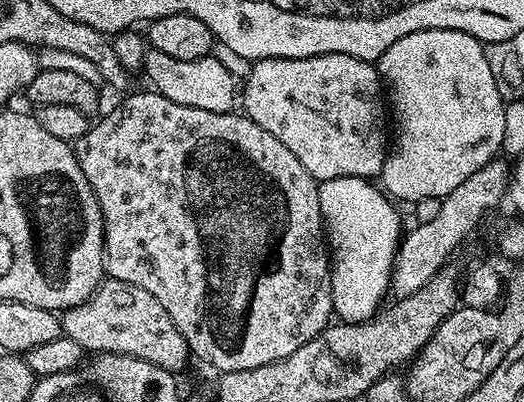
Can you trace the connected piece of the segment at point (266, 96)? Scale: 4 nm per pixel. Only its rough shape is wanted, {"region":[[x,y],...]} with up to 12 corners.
{"region":[[254,61],[243,113],[319,183],[373,179],[391,133],[374,62]]}

